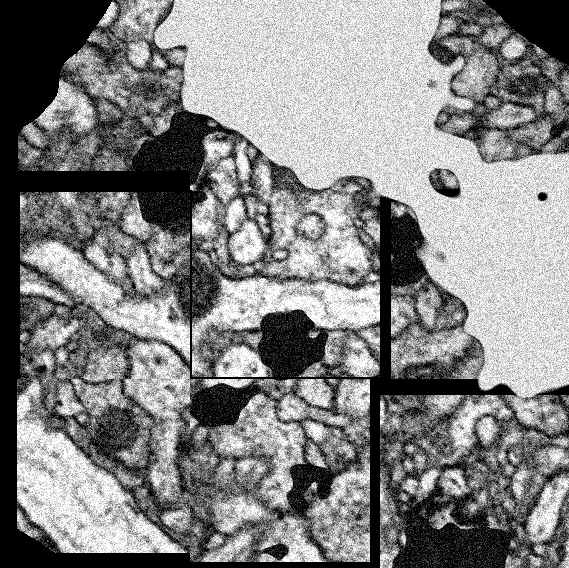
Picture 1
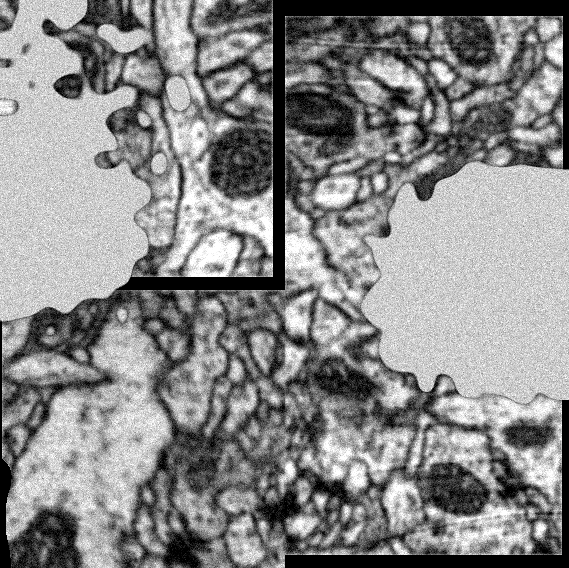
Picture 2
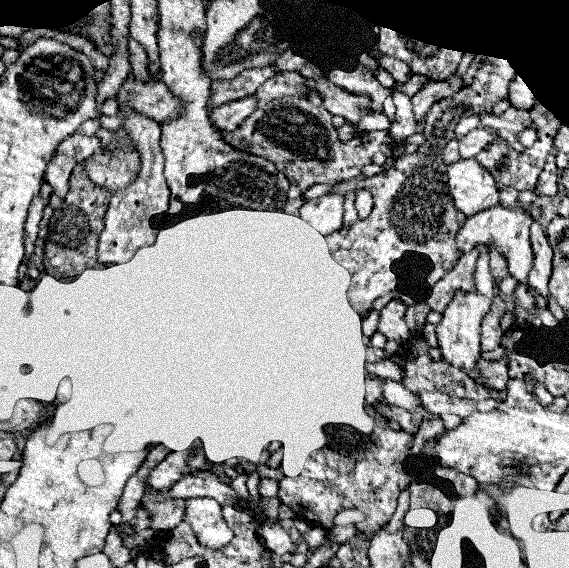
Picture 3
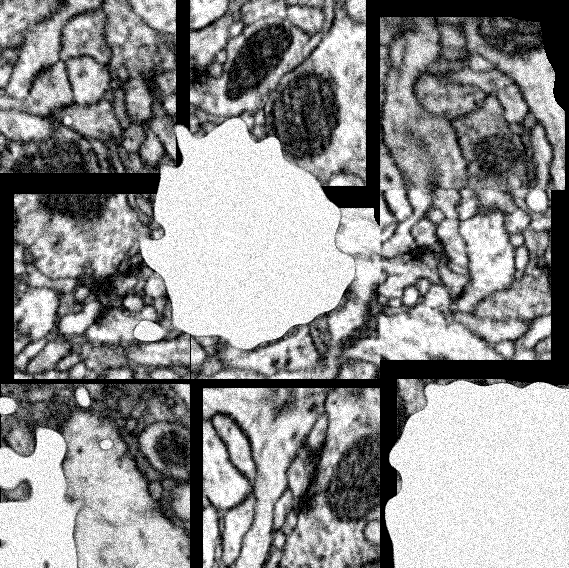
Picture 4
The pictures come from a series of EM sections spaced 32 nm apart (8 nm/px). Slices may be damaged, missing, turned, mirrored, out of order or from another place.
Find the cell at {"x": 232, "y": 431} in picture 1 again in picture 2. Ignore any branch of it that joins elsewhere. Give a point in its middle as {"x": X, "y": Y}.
{"x": 185, "y": 396}

